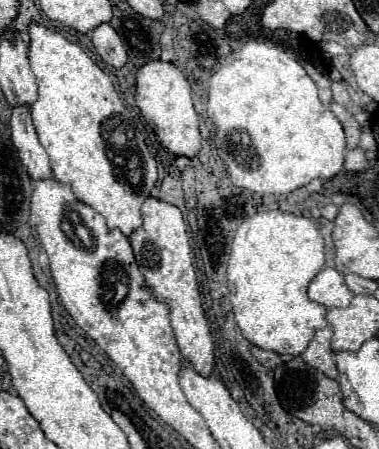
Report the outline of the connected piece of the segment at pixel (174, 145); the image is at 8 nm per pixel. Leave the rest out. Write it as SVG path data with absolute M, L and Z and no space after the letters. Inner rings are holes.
M154 60L138 70L136 80L136 106L156 132L160 144L174 156L196 156L202 148L202 136L198 130L198 116L192 104L192 88L186 76L174 64Z

